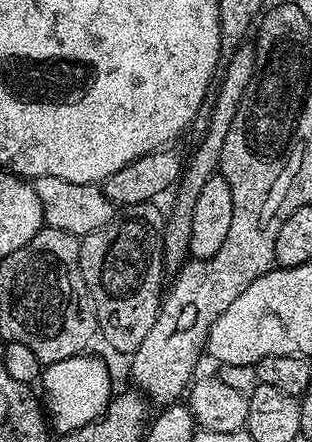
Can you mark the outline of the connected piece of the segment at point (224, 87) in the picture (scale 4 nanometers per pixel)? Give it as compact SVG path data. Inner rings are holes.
M243 43L234 52L230 53L231 60L221 72L218 81L219 93L215 96L215 105L211 108L211 117L207 120L207 129L199 140L191 160L186 161L183 175L179 177L177 187L174 189L175 201L171 204L171 213L166 213L163 221L163 267L168 273L178 273L179 269L189 260L189 238L193 234L193 209L197 207L197 197L201 195L201 189L205 182L219 172L219 159L221 158L221 146L225 146L225 134L229 134L229 126L233 126L233 118L241 106L241 98L245 98L245 90L255 73L255 47L250 43Z

